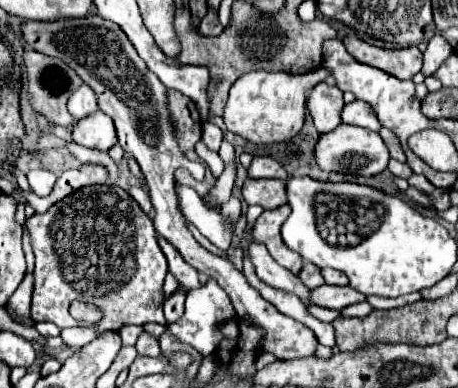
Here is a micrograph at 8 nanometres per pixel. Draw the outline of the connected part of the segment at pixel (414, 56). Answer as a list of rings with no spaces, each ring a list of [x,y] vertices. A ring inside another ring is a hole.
[[[349,32],[343,38],[343,44],[355,60],[379,68],[399,80],[411,80],[421,70],[421,52],[417,46],[379,48],[357,38],[355,32]]]

